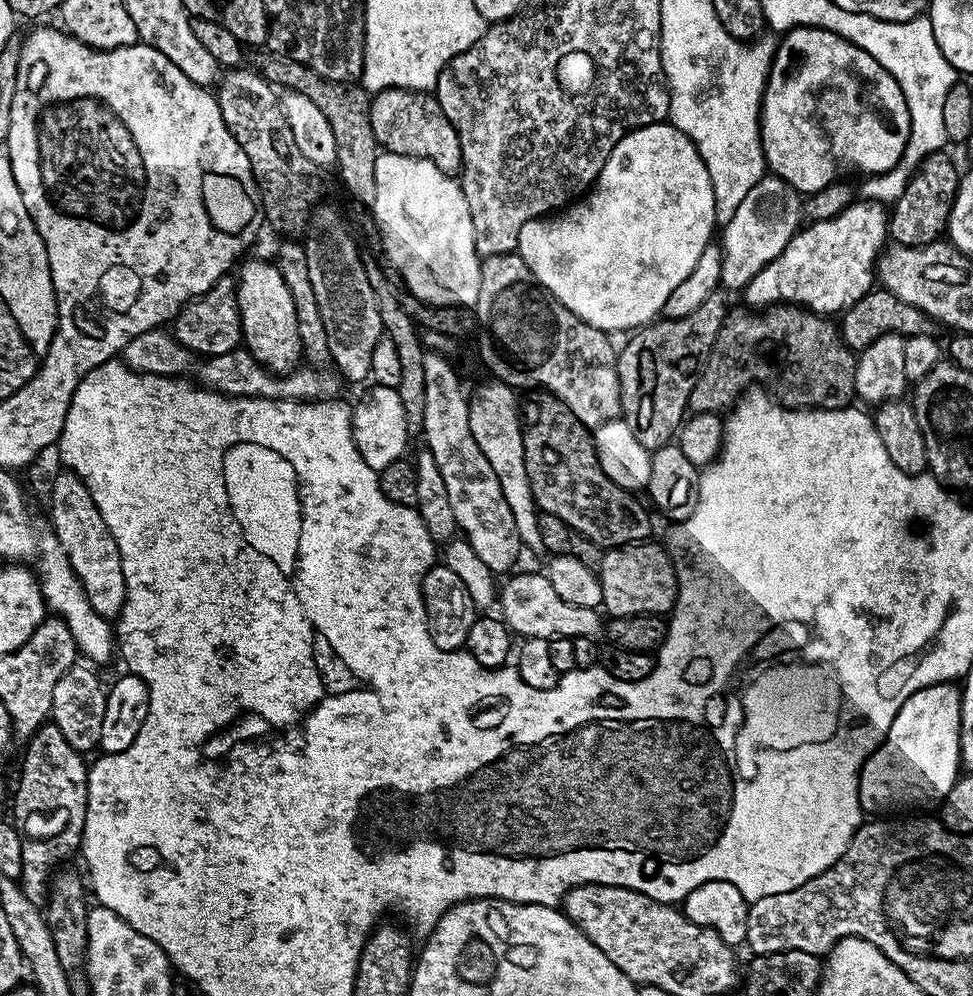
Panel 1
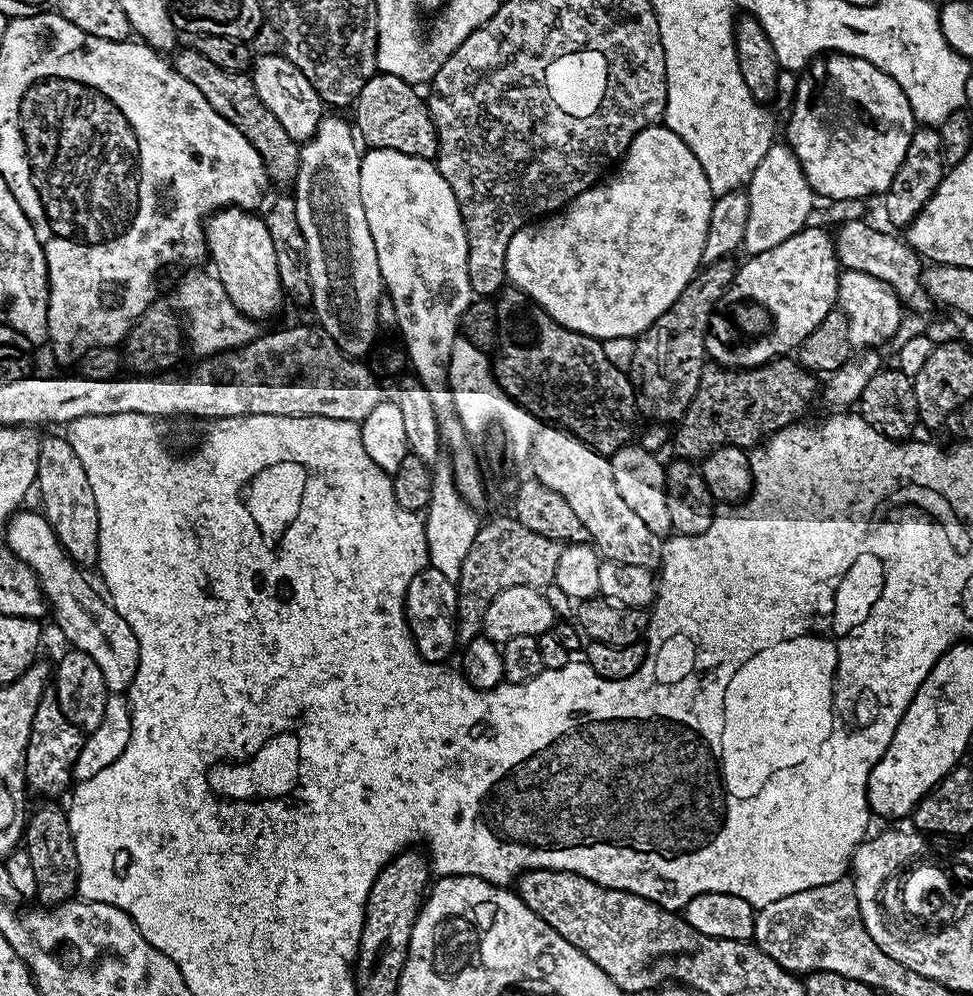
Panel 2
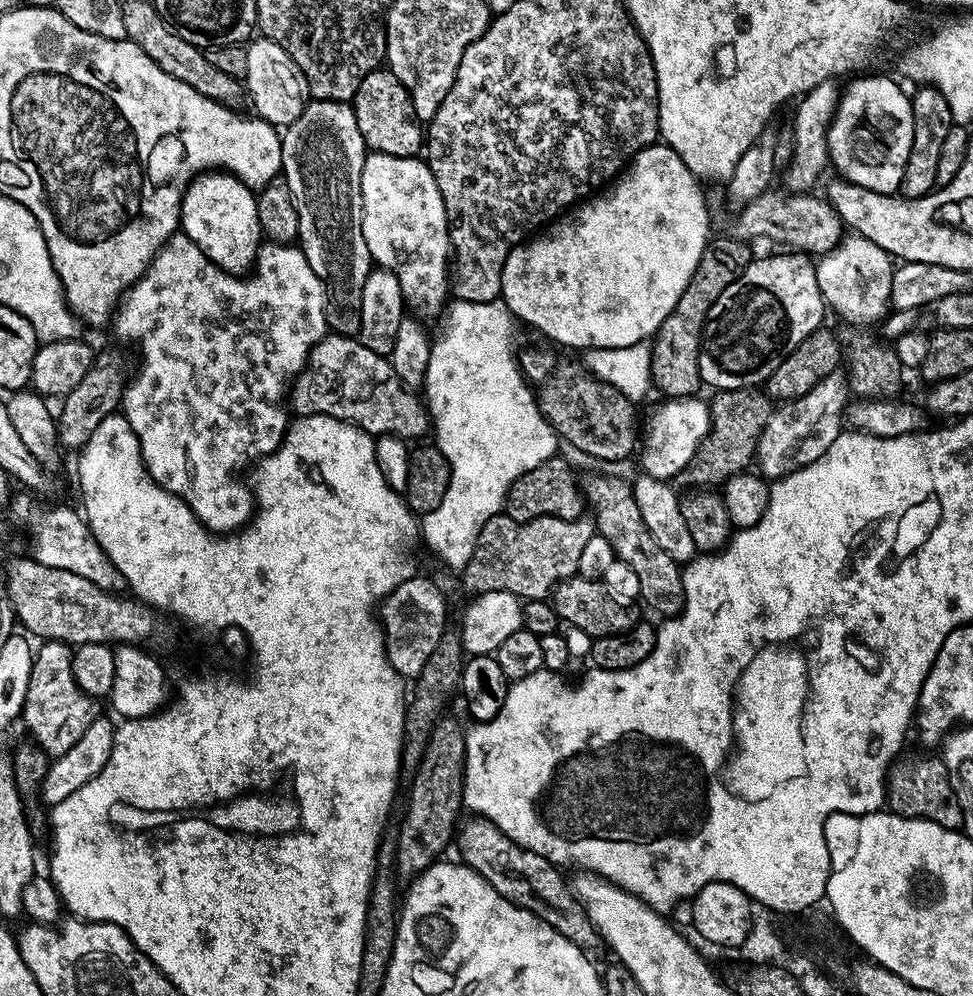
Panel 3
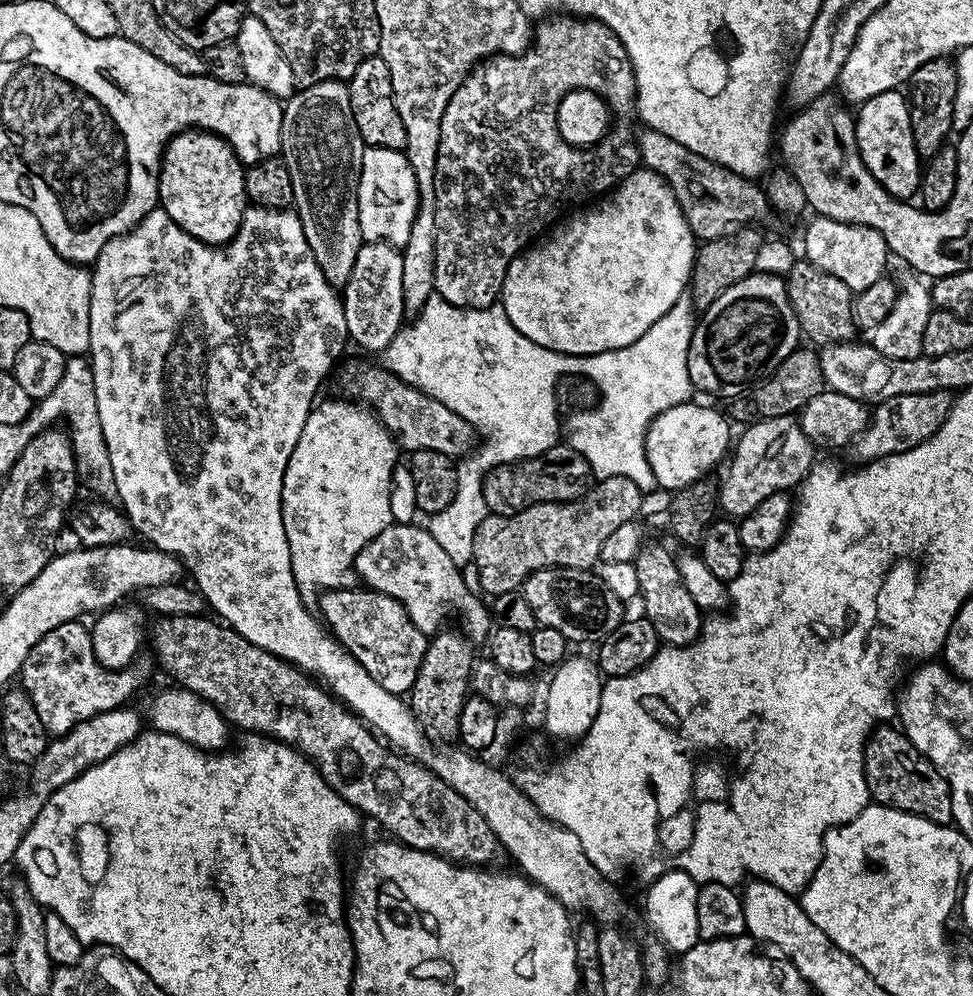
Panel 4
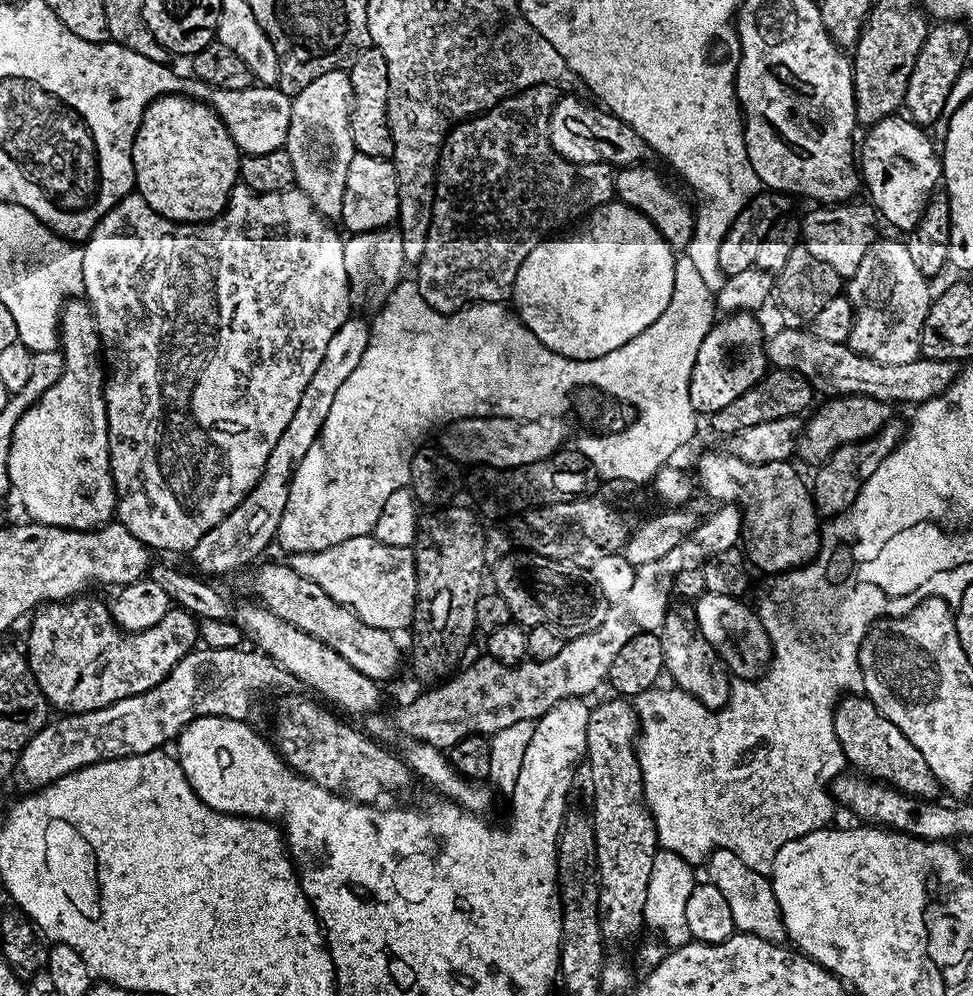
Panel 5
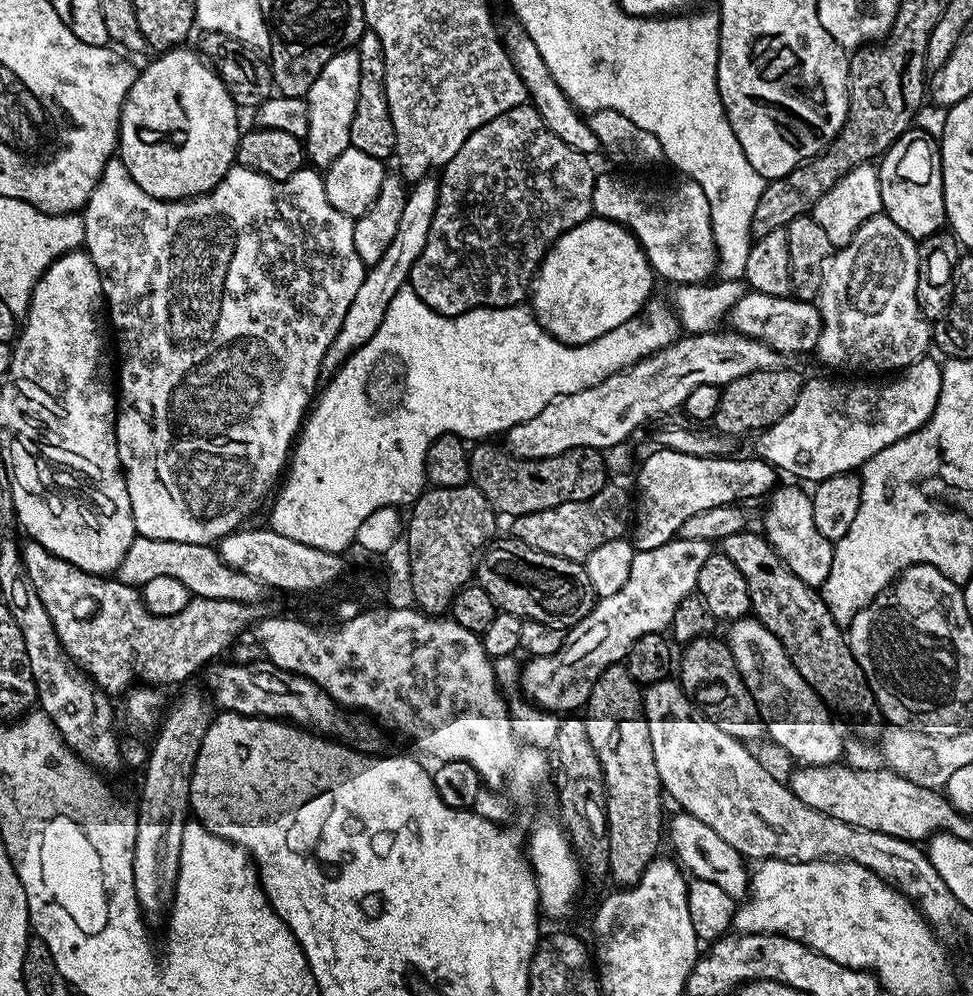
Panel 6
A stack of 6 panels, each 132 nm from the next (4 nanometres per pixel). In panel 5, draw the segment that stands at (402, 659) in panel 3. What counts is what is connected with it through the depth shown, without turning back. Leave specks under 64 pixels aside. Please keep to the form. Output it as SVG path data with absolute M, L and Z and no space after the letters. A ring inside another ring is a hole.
M291 563L264 564L255 569L252 576L252 592L263 607L268 608L284 622L318 638L330 650L337 652L354 670L366 674L377 682L385 682L400 668L400 644L395 635L381 628L368 626L354 614L351 608L342 606L318 586L318 582L310 582L310 578L302 578Z

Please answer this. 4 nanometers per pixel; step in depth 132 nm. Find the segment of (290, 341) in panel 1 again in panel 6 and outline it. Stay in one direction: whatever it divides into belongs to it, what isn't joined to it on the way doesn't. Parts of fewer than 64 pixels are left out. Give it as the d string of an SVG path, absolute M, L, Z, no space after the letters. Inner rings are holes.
M177 46L161 51L157 56L160 56L157 60L152 60L145 68L139 69L134 86L130 86L130 90L126 94L126 102L122 106L122 114L120 115L118 158L126 166L130 178L134 182L138 182L138 186L142 186L142 190L146 190L146 194L159 200L189 200L191 196L201 196L214 190L214 186L218 186L218 182L222 182L225 174L236 164L236 147L240 141L242 125L240 125L239 118L236 117L238 115L236 104L230 98L222 78L214 71L211 64L202 59L199 51L192 49L191 52L188 46Z

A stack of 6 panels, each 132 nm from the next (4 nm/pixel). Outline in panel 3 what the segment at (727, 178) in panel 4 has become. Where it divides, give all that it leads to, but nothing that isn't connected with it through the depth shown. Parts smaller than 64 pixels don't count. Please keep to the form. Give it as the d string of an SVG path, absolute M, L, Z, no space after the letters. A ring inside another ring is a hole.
M769 190L751 200L733 219L736 221L730 228L731 235L745 242L777 240L785 249L801 254L823 254L840 245L846 235L846 229L834 206L829 204L823 195L780 192Z

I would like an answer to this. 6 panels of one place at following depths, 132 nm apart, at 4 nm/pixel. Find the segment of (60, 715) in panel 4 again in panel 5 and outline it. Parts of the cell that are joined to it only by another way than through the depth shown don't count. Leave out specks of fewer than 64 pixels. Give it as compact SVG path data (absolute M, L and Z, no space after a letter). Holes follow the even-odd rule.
M80 594L75 598L69 598L63 602L45 603L43 607L41 607L39 611L31 617L31 620L33 619L32 629L28 632L28 648L26 647L28 665L34 674L34 678L38 682L38 686L42 690L42 694L46 697L49 705L51 705L55 711L57 708L57 713L71 714L73 712L89 712L90 710L98 710L99 708L110 706L122 698L130 698L134 694L142 694L154 686L158 686L158 682L162 682L162 678L166 678L166 674L170 670L174 670L176 663L179 662L179 660L181 660L187 652L191 652L193 648L197 647L198 620L196 616L187 612L185 608L181 608L179 606L169 607L168 612L162 618L162 622L158 622L158 626L150 626L141 632L125 632L124 629L119 628L118 625L116 625L116 620L112 616L111 607L109 607L107 603L103 604L100 600L91 600L91 598L86 595L88 594Z

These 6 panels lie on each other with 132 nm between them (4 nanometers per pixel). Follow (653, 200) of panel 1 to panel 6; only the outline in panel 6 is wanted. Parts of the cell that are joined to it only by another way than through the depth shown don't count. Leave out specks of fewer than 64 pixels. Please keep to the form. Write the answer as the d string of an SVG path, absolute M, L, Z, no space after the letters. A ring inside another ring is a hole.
M593 215L566 230L566 234L559 236L545 251L544 260L532 279L530 308L537 322L560 343L575 346L594 342L594 338L602 338L602 334L622 326L627 320L637 319L645 311L644 303L652 292L652 280L652 267L634 233L613 220Z

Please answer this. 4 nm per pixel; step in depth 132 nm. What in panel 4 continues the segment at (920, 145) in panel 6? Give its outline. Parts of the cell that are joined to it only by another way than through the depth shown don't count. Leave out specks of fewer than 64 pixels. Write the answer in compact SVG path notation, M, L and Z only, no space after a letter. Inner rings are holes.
M903 91L880 93L859 105L855 113L856 145L860 160L874 178L888 191L889 197L908 200L920 187L922 157L916 153L914 134L910 126L908 102Z

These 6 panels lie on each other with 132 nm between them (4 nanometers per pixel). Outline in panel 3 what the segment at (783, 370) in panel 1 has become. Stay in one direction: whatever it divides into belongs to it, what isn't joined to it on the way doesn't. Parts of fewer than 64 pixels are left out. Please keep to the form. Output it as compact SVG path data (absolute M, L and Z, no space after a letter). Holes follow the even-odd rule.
M756 388L720 390L713 396L716 397L710 400L708 433L702 438L694 458L690 458L688 465L674 478L677 489L715 489L723 485L729 476L745 471L756 459L758 438L773 414L773 401L763 391Z

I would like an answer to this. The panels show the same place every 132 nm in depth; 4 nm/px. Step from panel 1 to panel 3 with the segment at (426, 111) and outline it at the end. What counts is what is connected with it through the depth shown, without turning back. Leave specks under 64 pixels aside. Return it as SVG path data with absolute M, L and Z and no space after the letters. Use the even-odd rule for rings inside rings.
M377 70L366 74L366 78L362 78L358 86L356 95L352 97L350 105L368 150L391 156L416 156L419 148L421 151L425 147L425 129L414 114L410 94L402 86L402 82L398 82L394 73Z

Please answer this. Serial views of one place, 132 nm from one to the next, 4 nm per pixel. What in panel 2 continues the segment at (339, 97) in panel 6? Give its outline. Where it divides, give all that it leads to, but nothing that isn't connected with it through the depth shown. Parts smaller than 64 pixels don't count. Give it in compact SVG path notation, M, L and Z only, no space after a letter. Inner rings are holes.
M331 114L323 117L319 124L319 130L310 140L301 145L294 195L296 197L296 209L298 210L298 226L302 226L302 238L306 238L308 269L312 283L311 311L316 311L317 318L315 317L315 319L318 321L319 327L323 328L326 334L330 334L330 338L334 338L334 342L344 353L353 358L364 358L367 357L368 351L370 351L369 353L373 351L372 343L376 340L376 328L378 329L376 311L378 310L378 302L382 299L384 279L378 266L378 250L374 250L374 238L370 238L370 222L366 222L366 210L362 206L362 190L360 189L360 158L362 152L361 149L358 150L356 144L358 145L358 140L349 121L347 123L336 116L331 116Z

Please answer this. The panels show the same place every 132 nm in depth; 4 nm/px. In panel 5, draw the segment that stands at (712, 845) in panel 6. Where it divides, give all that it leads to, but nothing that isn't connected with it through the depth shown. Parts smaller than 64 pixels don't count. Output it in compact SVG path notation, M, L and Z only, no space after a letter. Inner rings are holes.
M715 848L706 861L706 867L708 867L707 883L722 890L726 903L730 905L730 915L734 918L737 933L745 932L773 942L785 939L784 918L780 913L771 879L765 873L746 866L746 862L742 862L738 854L725 848Z

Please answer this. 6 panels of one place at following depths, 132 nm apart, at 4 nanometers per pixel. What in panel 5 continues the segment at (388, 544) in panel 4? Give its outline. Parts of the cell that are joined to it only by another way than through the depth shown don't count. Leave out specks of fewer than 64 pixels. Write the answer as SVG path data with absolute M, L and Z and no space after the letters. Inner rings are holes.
M375 535L346 538L346 542L338 542L338 546L330 546L321 552L294 552L291 553L290 563L302 578L310 578L310 582L318 582L334 602L351 608L362 622L368 626L381 628L393 634L411 629L412 615L416 605L416 554L412 548L402 546L388 546L386 542L377 540Z

